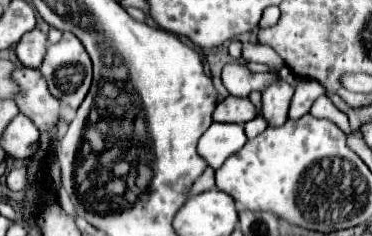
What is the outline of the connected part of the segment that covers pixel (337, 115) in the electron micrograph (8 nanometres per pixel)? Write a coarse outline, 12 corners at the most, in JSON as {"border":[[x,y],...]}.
{"border":[[318,97],[310,115],[330,119],[352,135],[348,115],[326,97]]}

